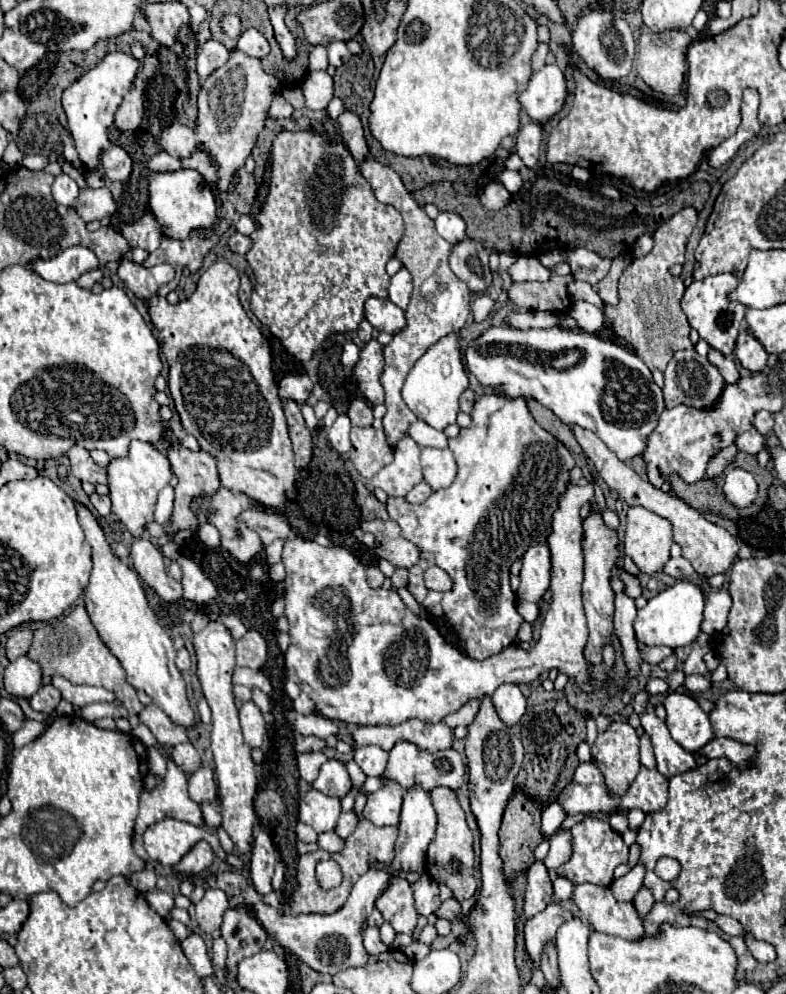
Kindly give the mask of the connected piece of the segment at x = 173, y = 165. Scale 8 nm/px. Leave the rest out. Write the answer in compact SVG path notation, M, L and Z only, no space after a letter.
M158 152L154 154L150 160L148 160L148 170L150 172L176 172L180 170L180 160L164 154L164 152Z

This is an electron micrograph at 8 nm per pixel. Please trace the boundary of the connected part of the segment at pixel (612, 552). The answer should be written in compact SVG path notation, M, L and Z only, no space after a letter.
M592 508L590 516L584 520L584 584L582 584L582 600L584 600L584 610L586 610L586 618L588 618L588 630L590 630L590 638L584 650L584 658L590 664L600 664L602 662L602 646L610 644L612 638L612 614L614 614L614 598L616 594L612 592L610 586L610 578L612 576L620 576L620 580L624 582L624 592L632 598L642 594L642 586L638 576L628 574L626 570L622 570L618 566L618 534L616 530L610 530L604 520L602 514L598 510Z

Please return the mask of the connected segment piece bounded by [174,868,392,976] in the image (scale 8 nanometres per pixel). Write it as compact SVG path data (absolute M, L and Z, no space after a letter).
M228 868L216 874L182 874L182 872L174 872L178 880L188 880L194 886L202 886L202 888L220 888L226 892L230 906L238 908L238 906L246 906L254 918L262 924L262 928L266 930L266 934L270 938L274 938L276 942L282 944L282 948L290 954L296 954L302 962L306 962L310 968L314 968L316 972L322 974L336 974L340 970L352 968L352 966L362 966L368 960L368 952L362 946L362 932L366 928L366 918L370 916L370 912L374 910L374 900L380 896L380 890L384 890L384 886L388 886L388 878L392 874L384 872L384 870L368 870L352 888L348 902L344 904L342 910L334 912L334 914L280 914L276 912L276 908L268 906L262 896L254 890L252 882L248 880L248 876L244 876L240 870L236 868Z

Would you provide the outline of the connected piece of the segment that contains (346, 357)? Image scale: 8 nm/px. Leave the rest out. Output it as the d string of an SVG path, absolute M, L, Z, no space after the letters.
M346 342L344 344L344 348L342 348L342 364L346 366L346 370L350 370L356 364L358 352L360 352L360 348L354 342Z

